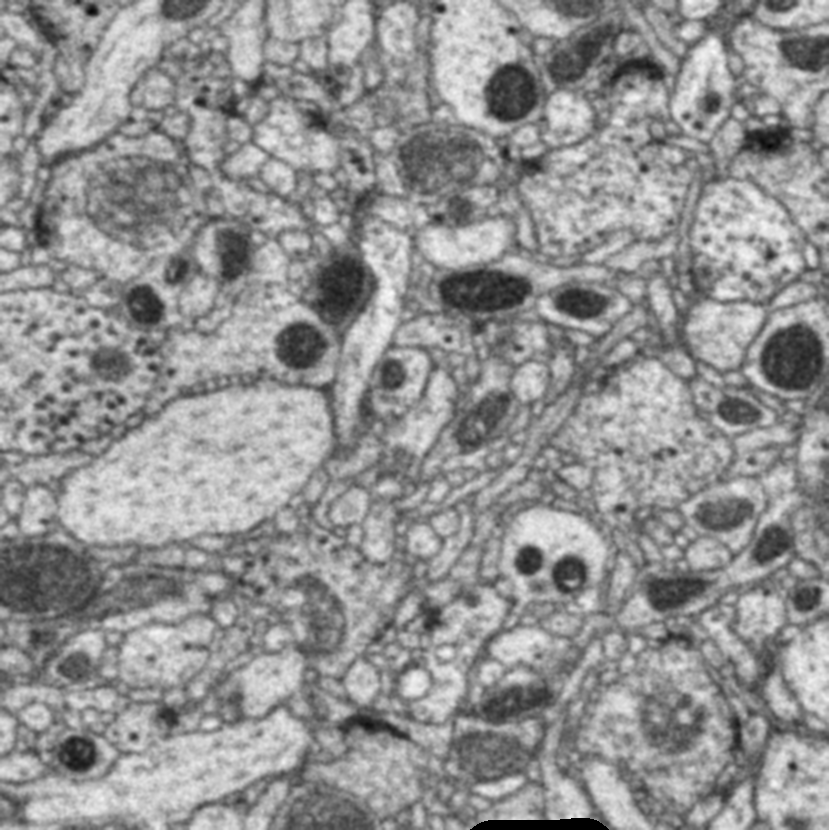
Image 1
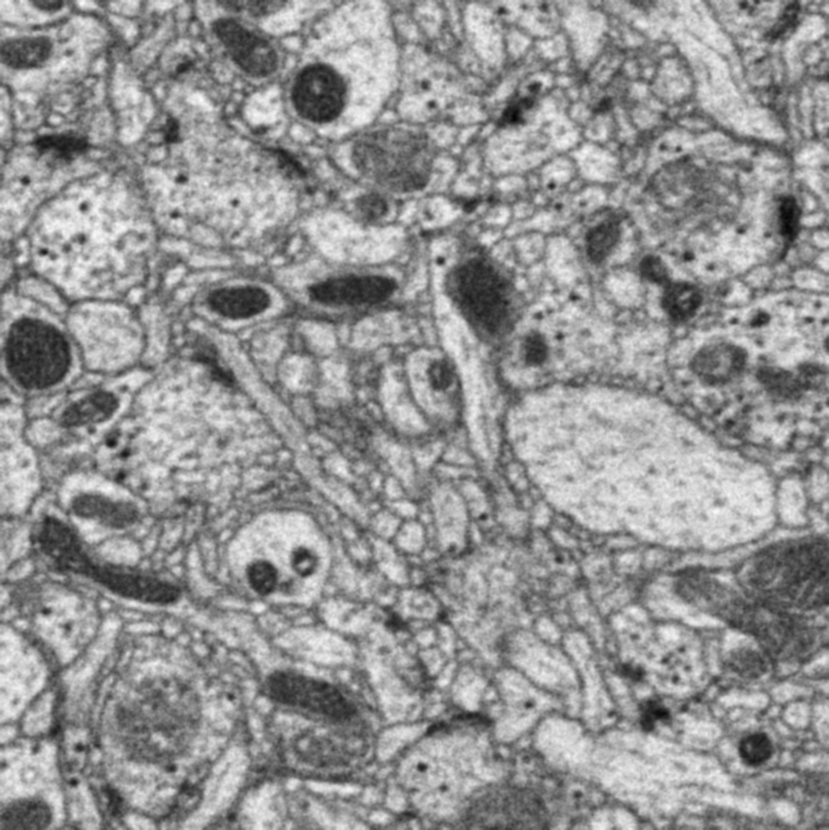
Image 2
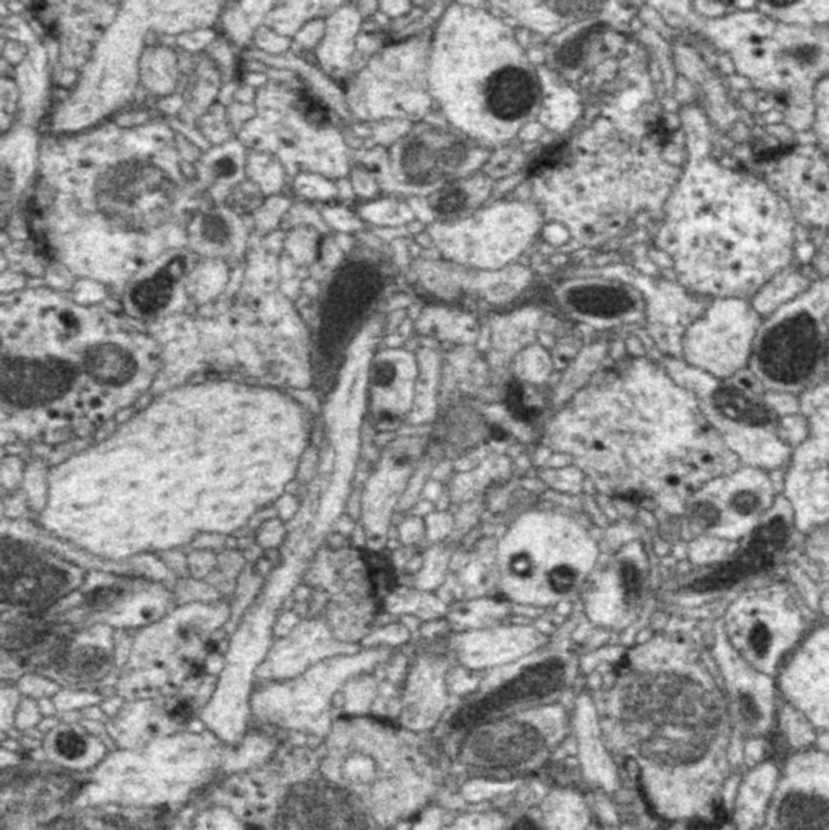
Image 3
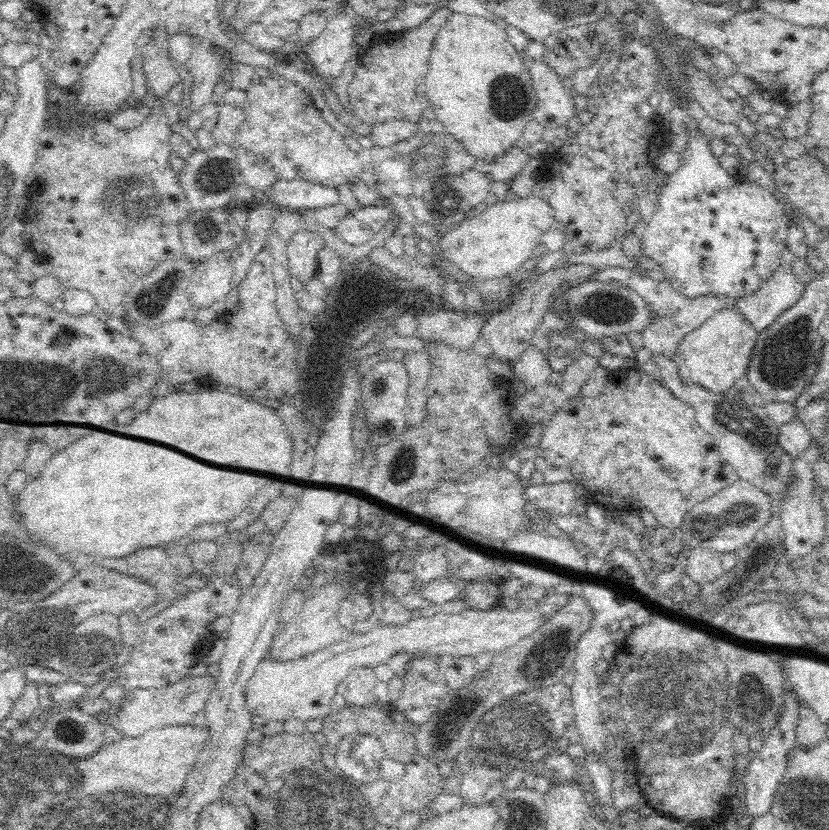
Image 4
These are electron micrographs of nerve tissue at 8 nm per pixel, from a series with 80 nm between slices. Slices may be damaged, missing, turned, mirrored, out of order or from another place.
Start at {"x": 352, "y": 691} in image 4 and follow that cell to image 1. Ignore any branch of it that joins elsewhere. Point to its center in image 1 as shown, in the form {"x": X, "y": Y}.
{"x": 361, "y": 681}

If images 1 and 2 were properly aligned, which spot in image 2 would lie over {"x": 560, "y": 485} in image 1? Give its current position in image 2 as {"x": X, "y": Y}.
{"x": 268, "y": 485}

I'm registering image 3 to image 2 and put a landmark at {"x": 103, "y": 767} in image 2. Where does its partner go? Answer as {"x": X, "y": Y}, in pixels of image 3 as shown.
{"x": 725, "y": 767}

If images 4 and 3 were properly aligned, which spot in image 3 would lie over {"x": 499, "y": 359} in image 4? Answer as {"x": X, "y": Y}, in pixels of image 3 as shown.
{"x": 502, "y": 349}

